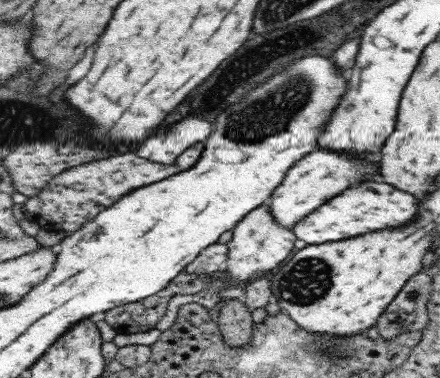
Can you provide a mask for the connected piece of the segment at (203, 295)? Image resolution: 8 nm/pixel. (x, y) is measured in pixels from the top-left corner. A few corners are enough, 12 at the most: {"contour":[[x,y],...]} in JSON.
{"contour":[[261,204],[235,223],[222,272],[203,290],[171,297],[154,326],[197,303],[214,314],[219,290],[265,276],[294,248],[291,230]]}

